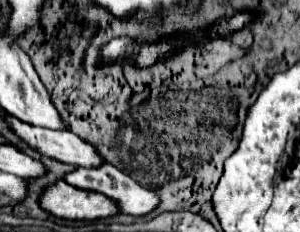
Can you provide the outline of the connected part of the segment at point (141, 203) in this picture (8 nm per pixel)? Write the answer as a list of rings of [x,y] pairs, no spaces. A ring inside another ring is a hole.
[[[105,162],[105,166],[95,166],[93,170],[75,168],[73,172],[67,172],[63,178],[75,188],[105,194],[125,214],[143,216],[159,204],[159,198],[153,190],[139,186],[133,178],[129,178],[109,162]]]

